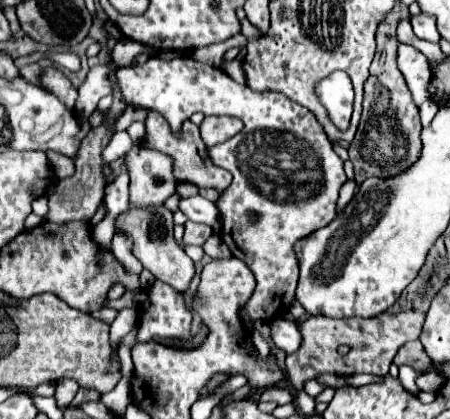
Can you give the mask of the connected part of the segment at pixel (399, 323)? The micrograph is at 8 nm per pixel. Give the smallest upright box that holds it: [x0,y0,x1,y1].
[286,312,424,390]

